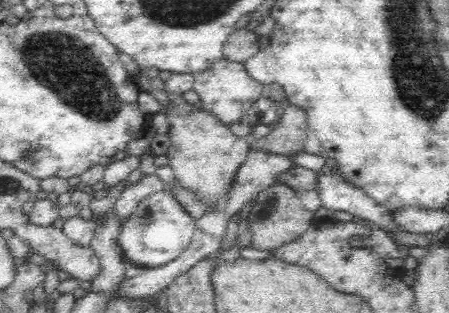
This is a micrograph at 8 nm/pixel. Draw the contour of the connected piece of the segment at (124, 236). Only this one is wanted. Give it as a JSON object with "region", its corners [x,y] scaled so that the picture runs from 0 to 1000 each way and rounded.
{"region":[[[365,597],[307,649],[307,661],[269,725],[261,773],[285,840],[339,856],[392,827],[419,789],[432,741],[434,700],[394,645],[379,601]]]}

